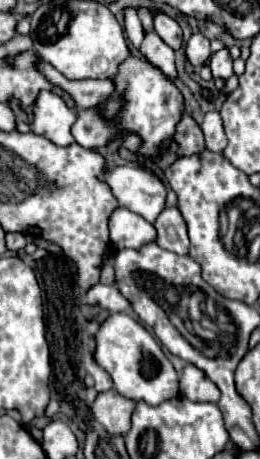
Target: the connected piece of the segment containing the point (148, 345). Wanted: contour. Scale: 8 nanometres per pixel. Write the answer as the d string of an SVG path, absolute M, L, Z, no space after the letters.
M120 312L112 314L96 334L96 362L112 376L114 388L132 400L144 400L152 406L162 404L164 400L176 398L178 388L178 374L172 362L162 352L162 346L156 338L132 316Z

